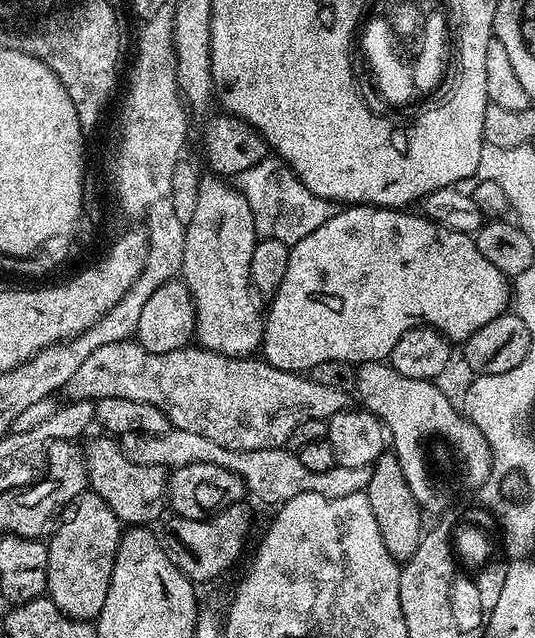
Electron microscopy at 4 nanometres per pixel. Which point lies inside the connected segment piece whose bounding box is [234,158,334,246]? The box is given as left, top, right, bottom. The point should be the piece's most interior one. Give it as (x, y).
(284, 209)

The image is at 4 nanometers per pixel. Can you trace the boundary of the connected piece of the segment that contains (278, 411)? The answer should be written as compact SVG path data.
M131 339L98 346L98 350L94 350L90 358L86 358L82 366L78 366L78 374L70 378L66 392L69 392L68 396L72 400L95 402L102 398L134 398L134 402L150 402L150 406L158 406L158 410L166 414L173 429L194 431L195 434L202 434L234 451L283 448L287 445L290 434L294 434L294 426L298 426L303 420L329 421L334 414L349 407L349 393L345 389L318 386L318 382L307 375L278 370L263 358L220 356L217 352L208 352L199 346L154 354Z

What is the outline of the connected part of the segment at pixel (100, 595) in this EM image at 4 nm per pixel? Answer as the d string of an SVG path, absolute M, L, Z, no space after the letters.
M87 490L71 505L68 520L51 533L48 546L47 597L75 620L95 621L102 606L106 606L106 594L110 590L110 578L118 554L122 535L121 520L98 493Z

